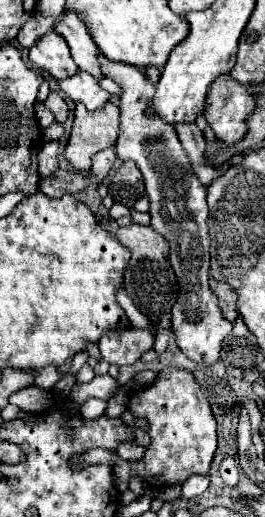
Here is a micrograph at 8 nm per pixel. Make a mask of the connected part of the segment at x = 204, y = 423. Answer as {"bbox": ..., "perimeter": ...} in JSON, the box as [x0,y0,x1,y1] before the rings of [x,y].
{"bbox":[76,368,216,492],"perimeter":[[[182,368],[160,370],[152,386],[134,390],[130,394],[128,410],[136,418],[144,418],[148,422],[146,434],[150,436],[150,446],[146,448],[144,456],[136,462],[130,462],[130,460],[122,460],[112,450],[94,448],[90,452],[80,454],[76,458],[78,464],[84,464],[84,466],[96,464],[96,462],[110,464],[114,486],[120,492],[128,490],[128,482],[136,476],[154,488],[164,488],[164,486],[184,484],[186,478],[194,474],[202,474],[202,476],[208,474],[208,468],[216,450],[216,420],[212,416],[212,410],[204,392],[200,390],[198,382],[190,372]]]}

